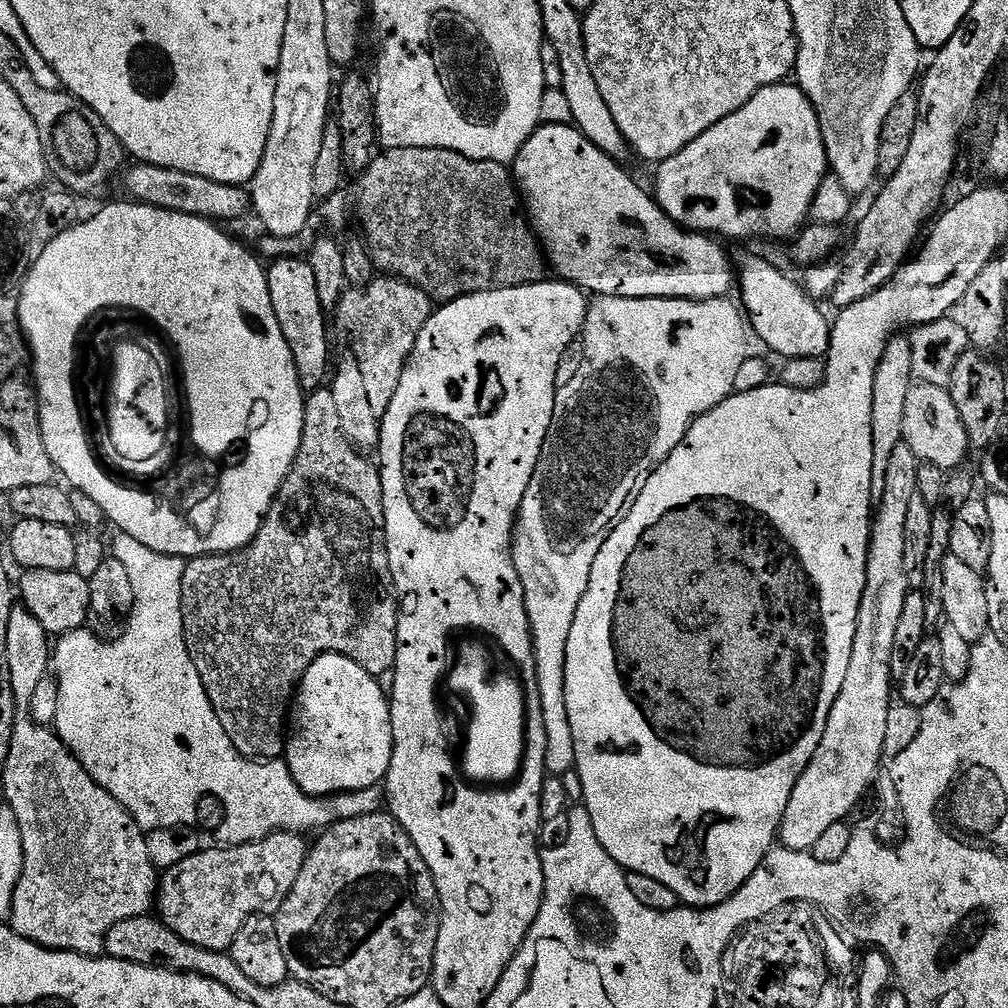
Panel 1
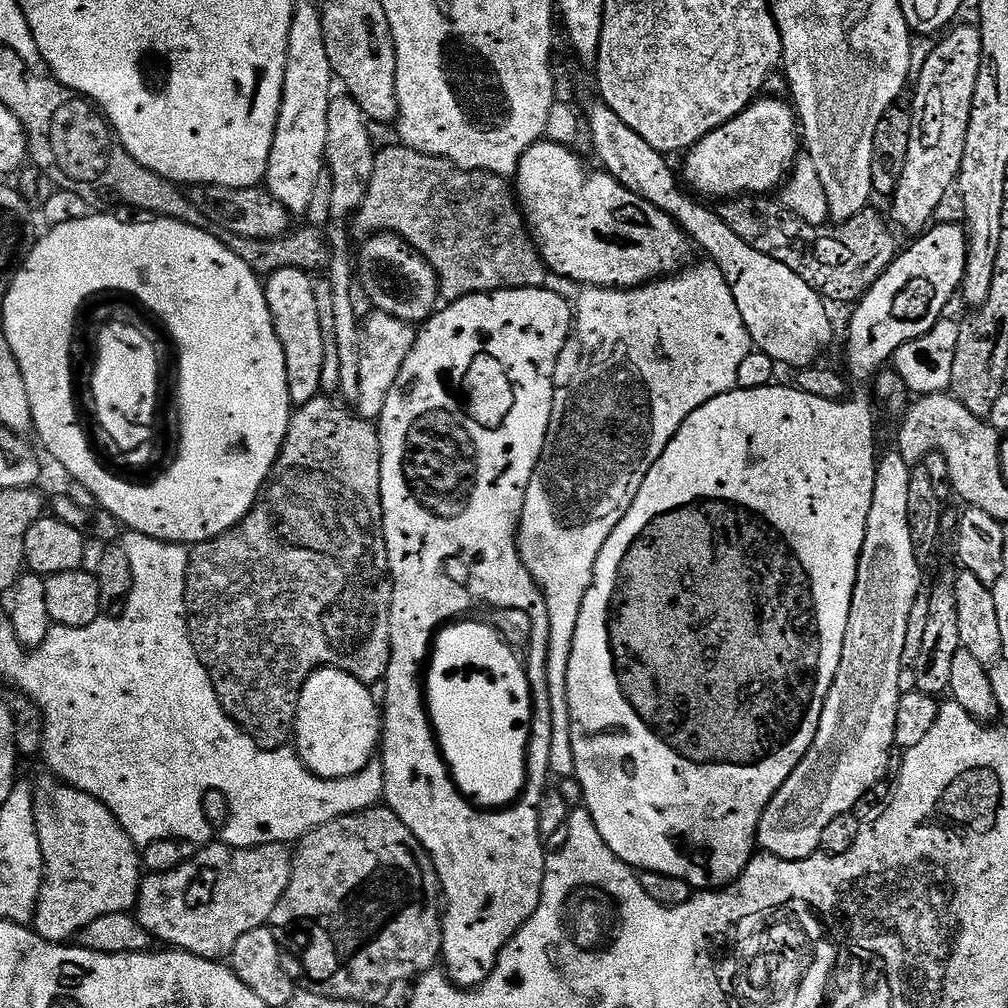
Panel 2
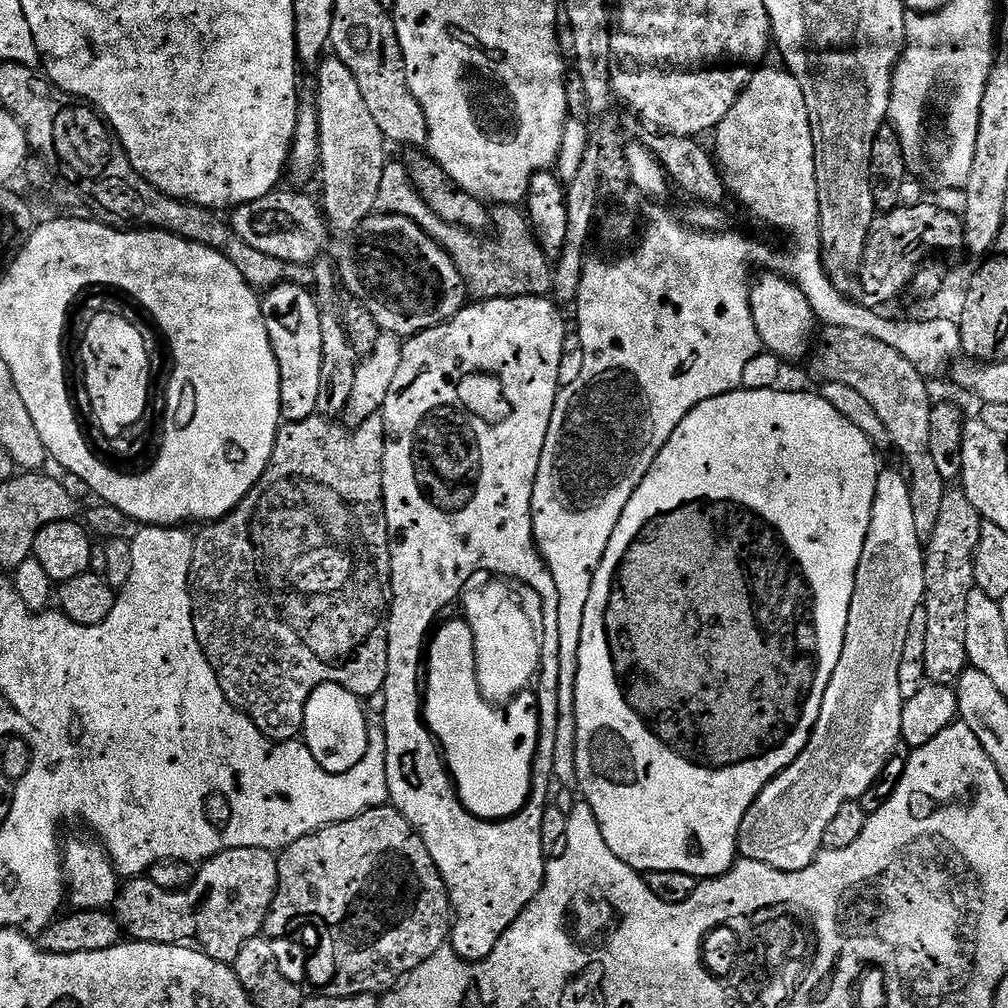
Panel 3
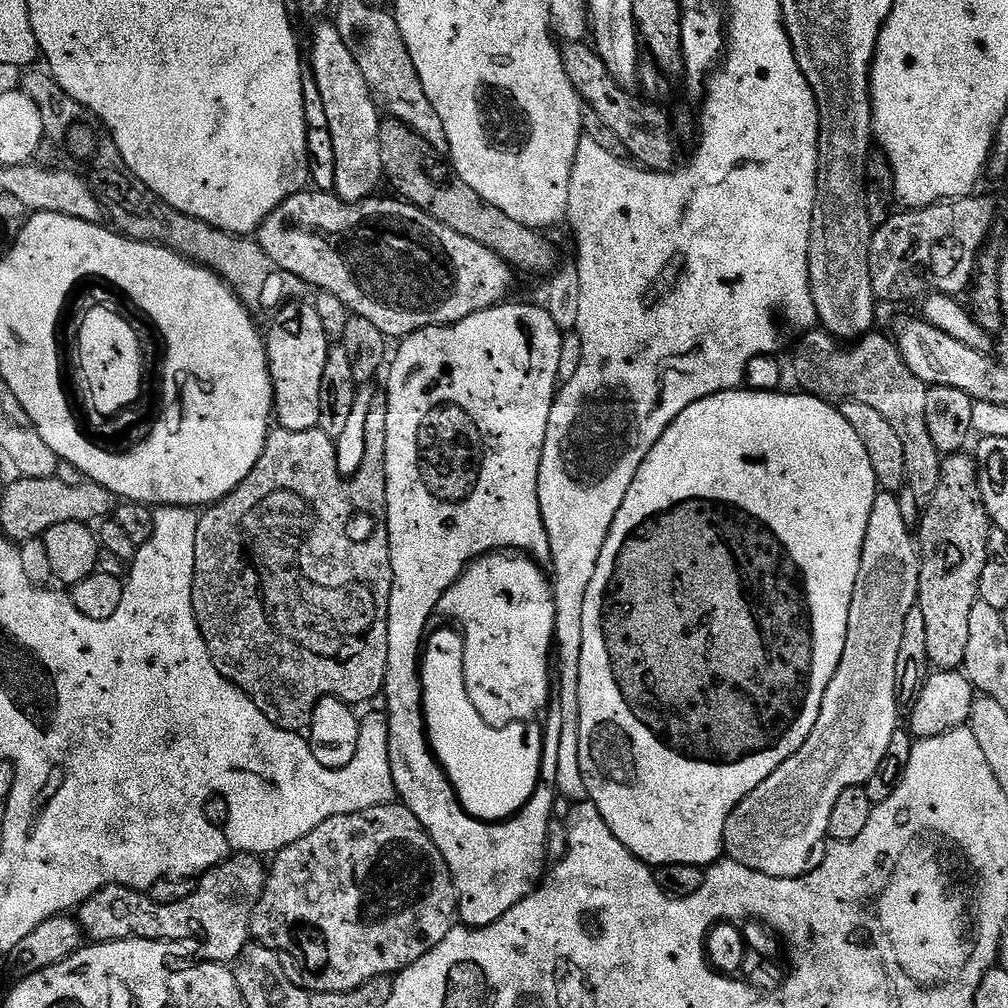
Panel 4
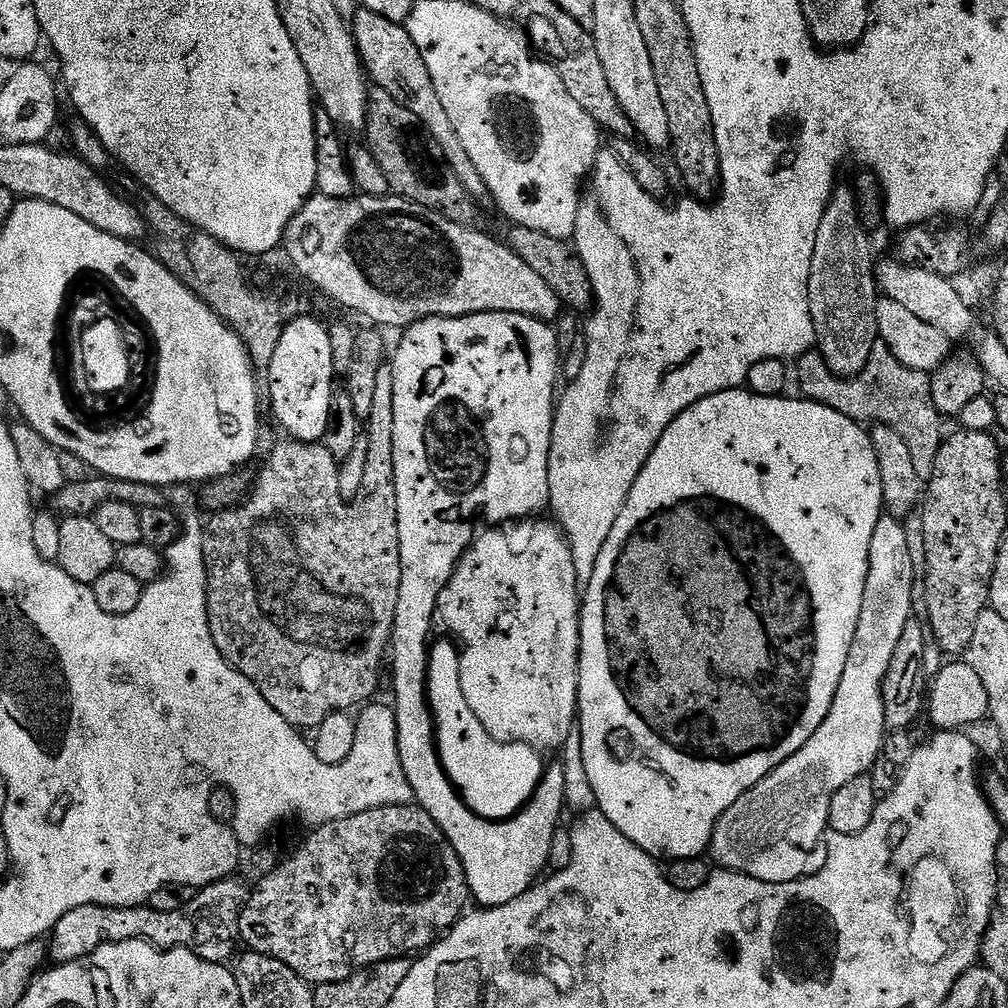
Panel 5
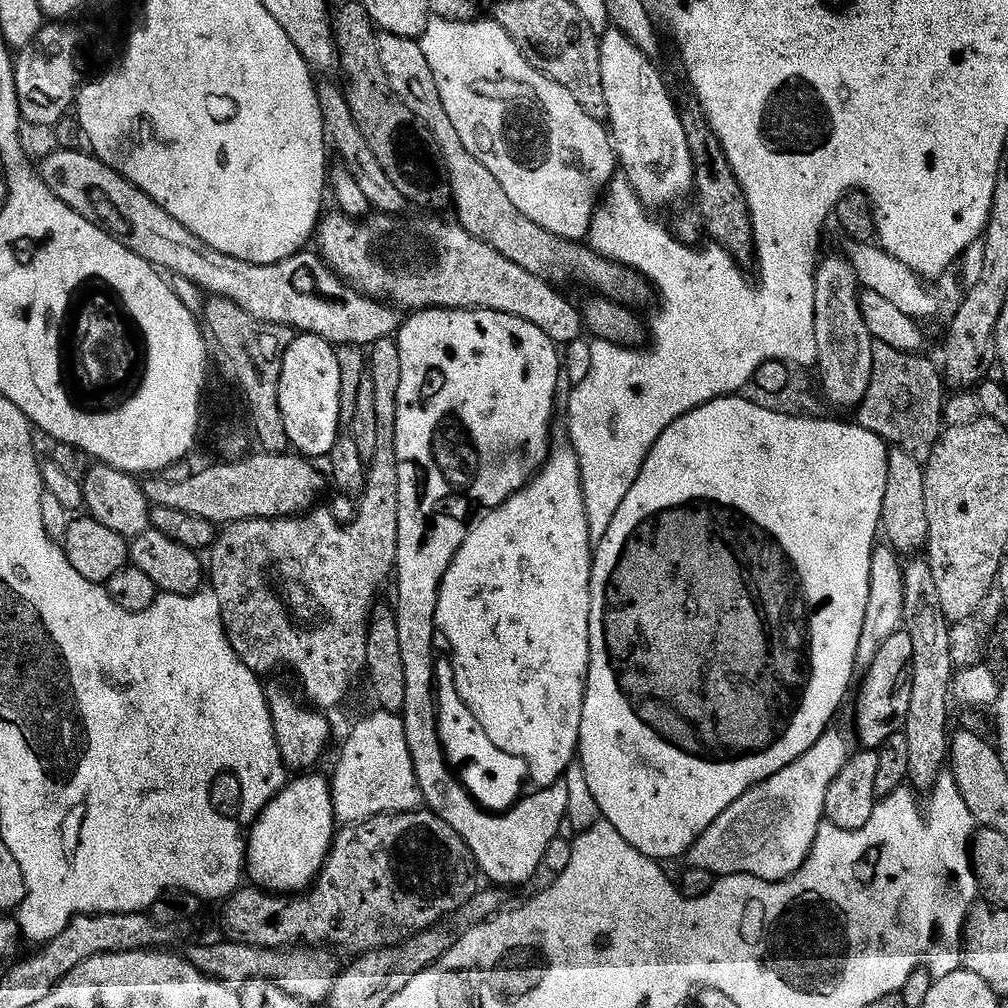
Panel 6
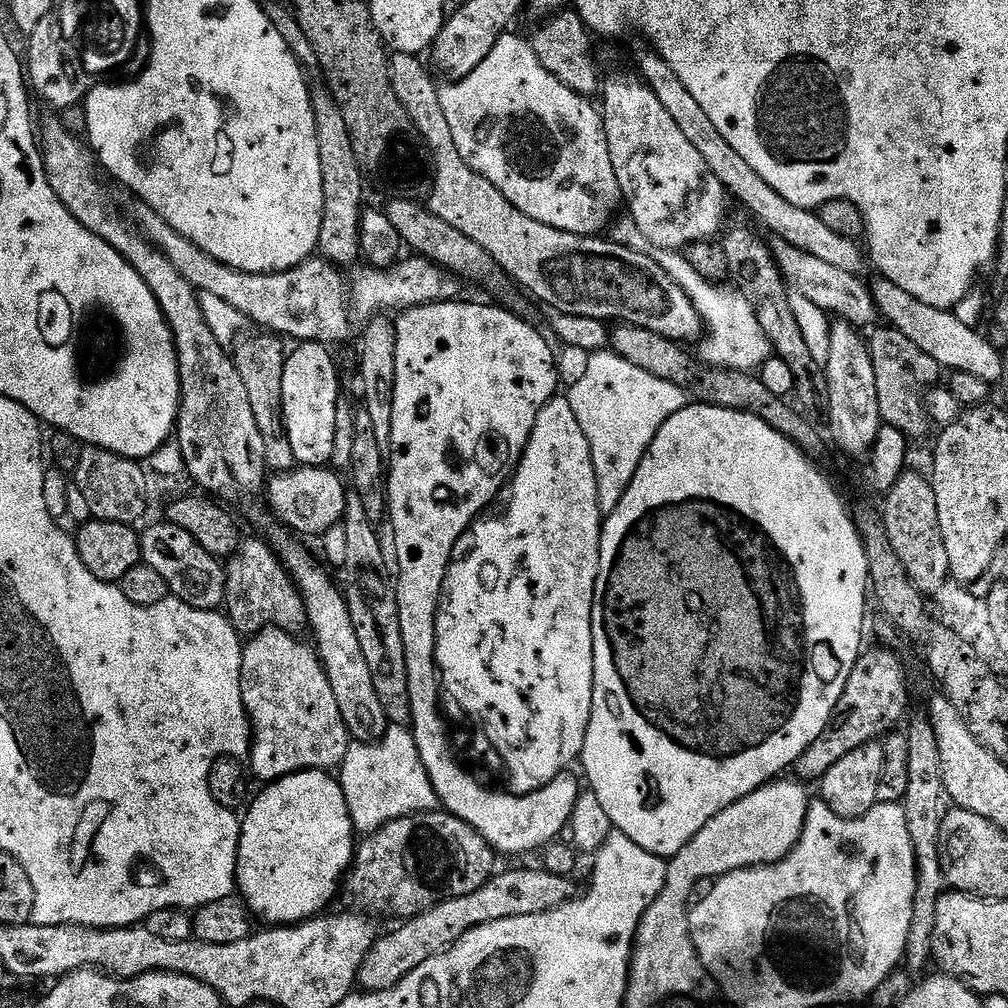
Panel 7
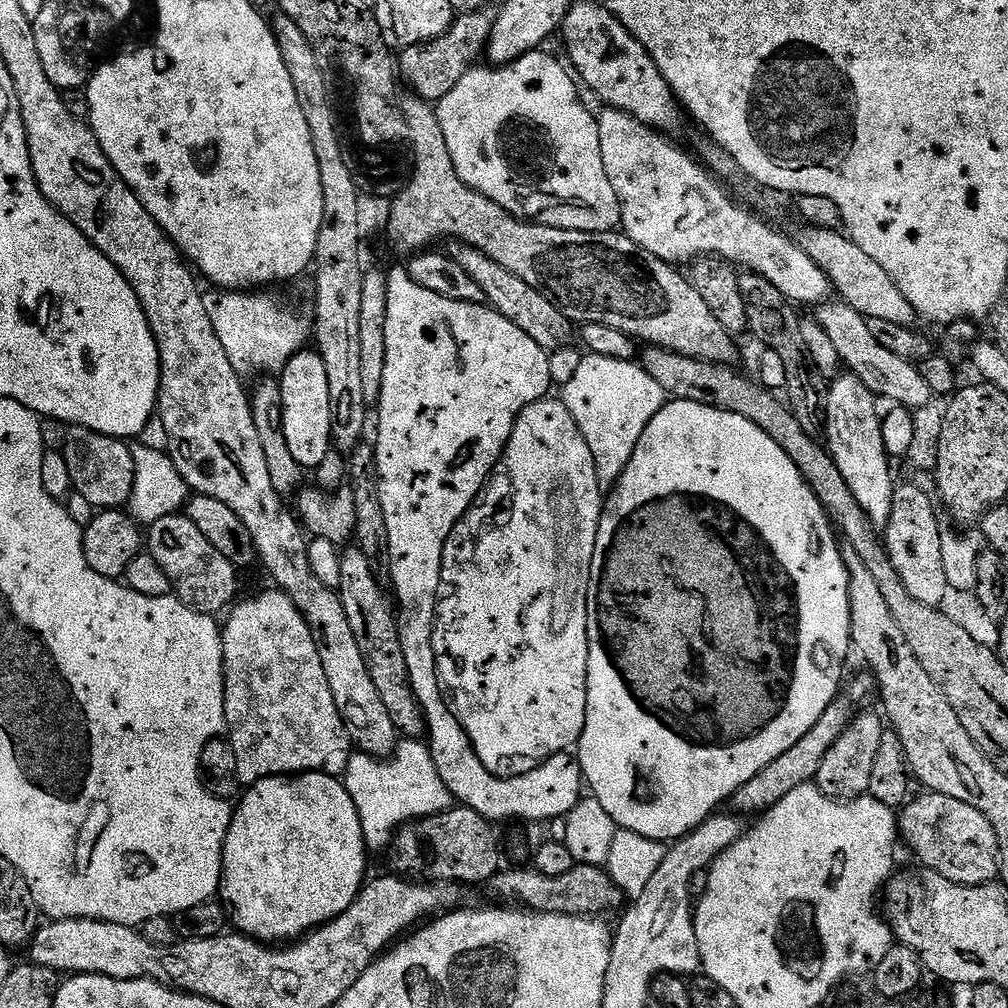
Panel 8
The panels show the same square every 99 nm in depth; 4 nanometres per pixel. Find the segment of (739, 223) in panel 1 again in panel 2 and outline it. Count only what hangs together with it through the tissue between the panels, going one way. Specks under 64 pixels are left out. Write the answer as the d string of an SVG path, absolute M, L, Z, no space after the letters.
M757 99L721 128L703 136L683 157L682 180L693 193L719 198L772 194L785 183L801 151L802 132L791 103L764 99Z

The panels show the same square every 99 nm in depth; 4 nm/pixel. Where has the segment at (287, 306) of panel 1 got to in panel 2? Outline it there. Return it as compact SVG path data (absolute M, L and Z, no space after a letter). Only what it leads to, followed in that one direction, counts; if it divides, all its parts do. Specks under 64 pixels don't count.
M283 268L267 277L263 285L274 330L286 354L286 378L290 386L290 398L293 405L299 406L321 395L324 343L322 322L318 318L318 306L314 302L314 280L309 273L297 268Z

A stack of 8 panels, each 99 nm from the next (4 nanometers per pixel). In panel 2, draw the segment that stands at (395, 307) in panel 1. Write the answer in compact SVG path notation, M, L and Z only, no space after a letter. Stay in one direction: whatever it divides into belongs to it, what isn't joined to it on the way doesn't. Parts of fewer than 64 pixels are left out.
M373 311L362 324L360 337L360 365L358 366L359 386L358 398L354 402L359 415L367 421L375 421L379 417L382 406L386 406L386 398L390 394L390 386L398 382L398 370L402 370L402 362L410 354L416 341L417 329L404 320L394 318L385 312Z

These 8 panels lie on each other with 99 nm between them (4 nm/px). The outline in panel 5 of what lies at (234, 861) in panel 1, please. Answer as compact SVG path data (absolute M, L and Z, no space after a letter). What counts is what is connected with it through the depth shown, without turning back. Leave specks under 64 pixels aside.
M237 878L219 880L213 884L207 884L195 893L191 901L181 906L180 909L159 913L147 906L138 908L115 908L114 906L77 906L70 910L70 914L62 914L50 933L48 955L53 965L69 964L75 960L81 960L94 950L98 950L103 944L117 944L118 942L130 942L131 940L144 940L156 948L185 948L198 958L202 958L211 964L224 964L233 959L238 948L240 938L240 919L244 904L250 895L249 889L244 889L244 884Z

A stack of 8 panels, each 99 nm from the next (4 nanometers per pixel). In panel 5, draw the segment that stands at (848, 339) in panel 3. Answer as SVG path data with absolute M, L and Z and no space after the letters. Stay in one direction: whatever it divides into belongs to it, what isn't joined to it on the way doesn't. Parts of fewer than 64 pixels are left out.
M877 342L868 365L851 378L835 376L830 366L824 364L824 356L820 351L807 352L795 361L794 384L795 387L796 384L800 387L799 395L803 399L830 406L838 410L838 414L846 414L846 418L855 420L857 424L885 424L898 430L898 434L906 438L906 446L910 446L910 455L914 457L914 470L918 470L918 478L921 482L931 481L936 473L936 459L942 443L942 417L932 401L932 377L929 373L902 366L902 362L894 358L892 351L883 342Z

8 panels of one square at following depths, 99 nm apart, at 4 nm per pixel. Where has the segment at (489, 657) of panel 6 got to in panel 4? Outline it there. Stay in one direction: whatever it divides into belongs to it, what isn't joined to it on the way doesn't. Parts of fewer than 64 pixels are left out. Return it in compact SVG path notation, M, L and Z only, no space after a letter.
M489 554L481 556L477 565L468 576L457 582L456 588L448 593L448 599L444 600L444 611L460 616L468 628L468 656L467 675L468 687L471 688L472 699L475 700L477 708L489 721L496 724L504 724L505 721L517 718L534 718L539 712L549 707L548 695L554 692L554 641L556 639L556 594L551 579L544 577L544 572L537 561L524 554Z

